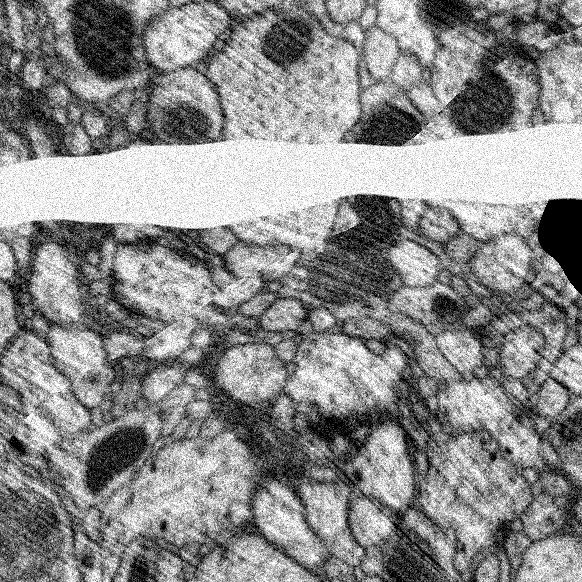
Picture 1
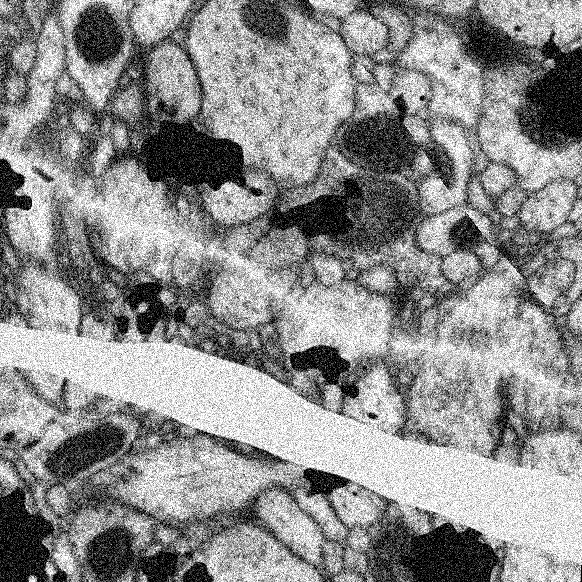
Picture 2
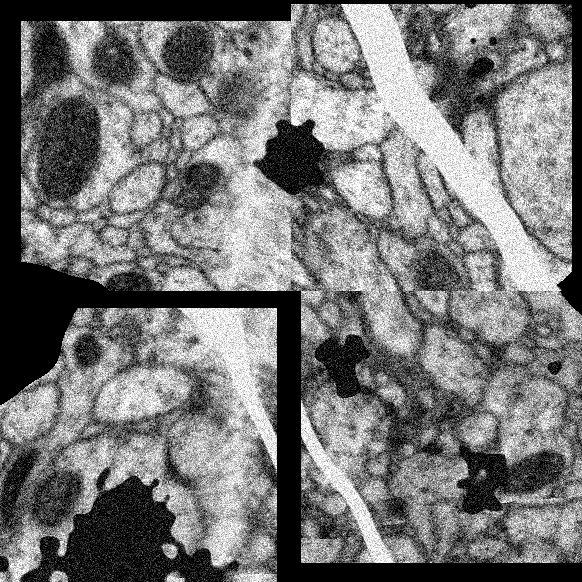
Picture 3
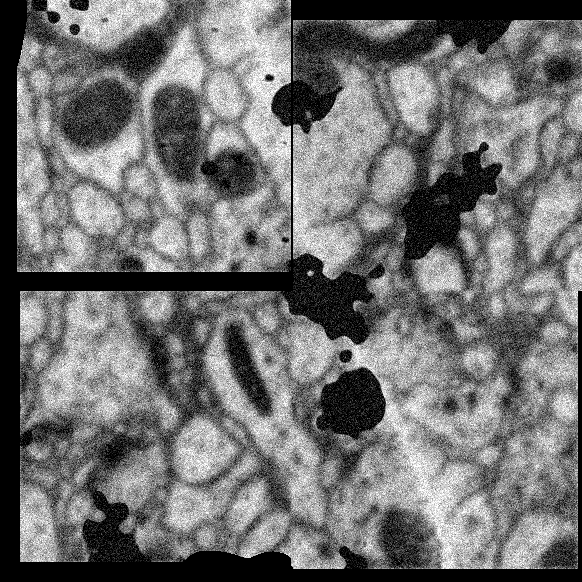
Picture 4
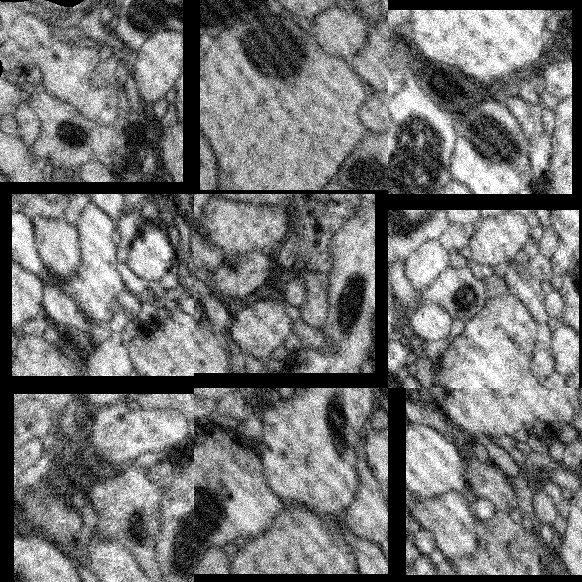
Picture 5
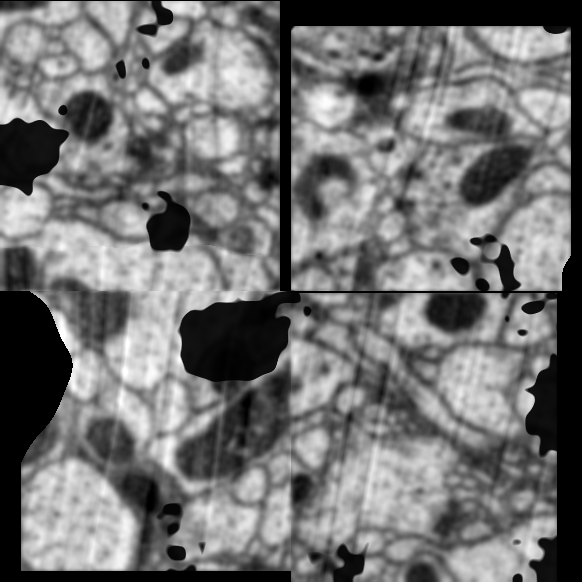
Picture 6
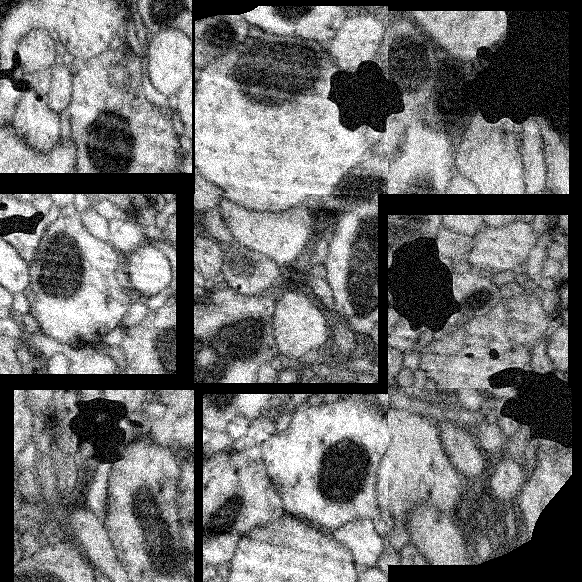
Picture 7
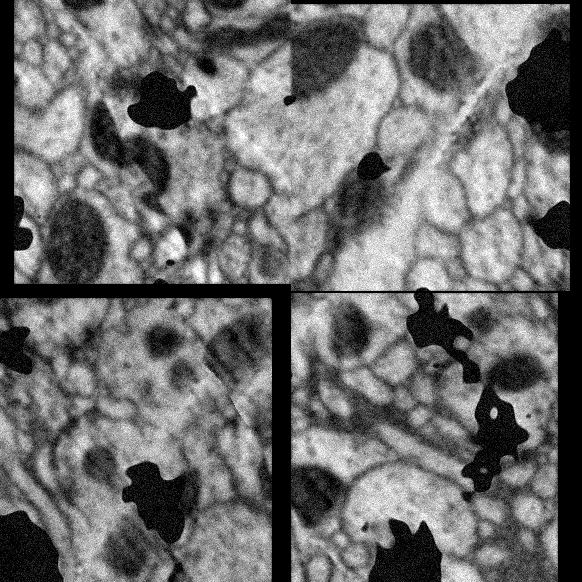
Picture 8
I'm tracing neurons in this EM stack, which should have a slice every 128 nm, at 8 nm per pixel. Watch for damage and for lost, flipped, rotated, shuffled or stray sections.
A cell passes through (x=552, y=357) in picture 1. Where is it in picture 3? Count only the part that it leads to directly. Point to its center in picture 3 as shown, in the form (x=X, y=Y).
(x=158, y=222)

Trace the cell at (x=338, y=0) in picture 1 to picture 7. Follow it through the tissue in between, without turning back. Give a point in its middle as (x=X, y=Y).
(x=356, y=42)

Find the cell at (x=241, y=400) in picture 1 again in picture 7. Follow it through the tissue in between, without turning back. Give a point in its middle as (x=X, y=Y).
(x=297, y=323)

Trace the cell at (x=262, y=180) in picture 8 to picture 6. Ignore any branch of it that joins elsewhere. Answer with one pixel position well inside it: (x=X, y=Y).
(x=125, y=217)

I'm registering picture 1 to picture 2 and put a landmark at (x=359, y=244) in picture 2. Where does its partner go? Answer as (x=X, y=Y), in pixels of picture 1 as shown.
(x=345, y=302)

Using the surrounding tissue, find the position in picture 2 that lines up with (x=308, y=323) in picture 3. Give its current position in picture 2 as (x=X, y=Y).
(x=102, y=117)

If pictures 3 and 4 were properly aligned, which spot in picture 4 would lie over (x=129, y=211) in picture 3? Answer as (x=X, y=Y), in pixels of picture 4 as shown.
(x=75, y=213)

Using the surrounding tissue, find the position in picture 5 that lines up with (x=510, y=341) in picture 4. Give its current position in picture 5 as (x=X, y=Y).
(x=81, y=345)

